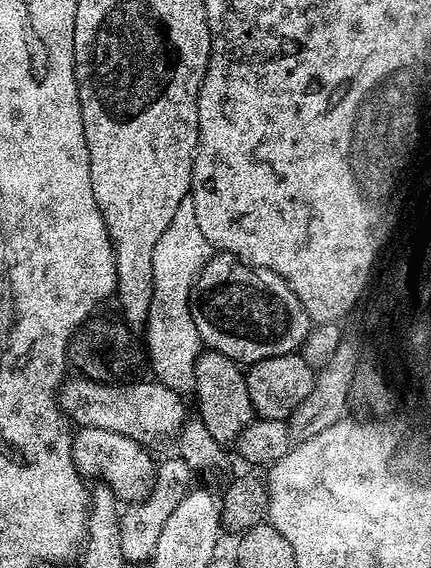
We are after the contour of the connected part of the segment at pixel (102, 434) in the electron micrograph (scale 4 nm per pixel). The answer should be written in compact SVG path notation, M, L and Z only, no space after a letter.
M79 426L72 436L72 458L77 461L77 469L86 477L98 474L105 484L115 491L124 503L137 503L148 498L154 481L156 463L152 461L145 446L129 436L101 428Z

